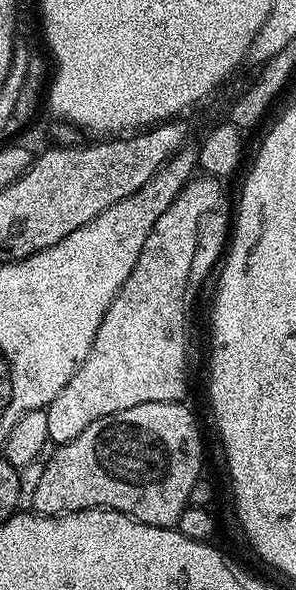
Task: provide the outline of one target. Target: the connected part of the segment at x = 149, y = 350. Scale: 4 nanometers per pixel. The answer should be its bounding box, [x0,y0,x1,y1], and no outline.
[45,175,223,446]

